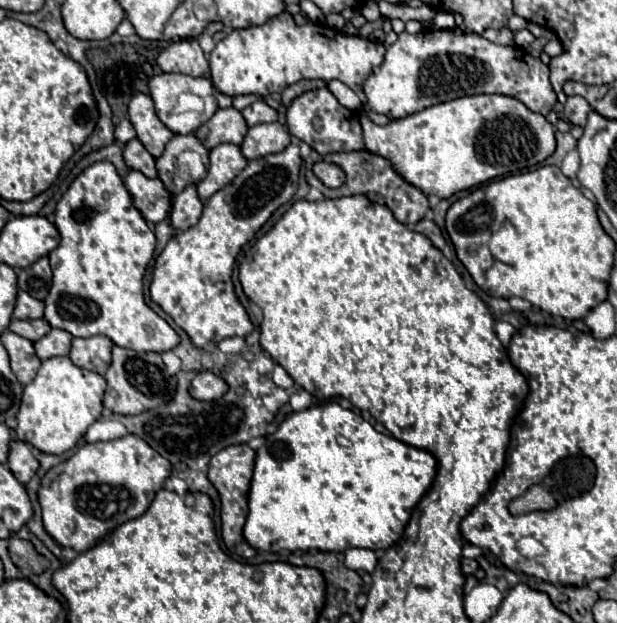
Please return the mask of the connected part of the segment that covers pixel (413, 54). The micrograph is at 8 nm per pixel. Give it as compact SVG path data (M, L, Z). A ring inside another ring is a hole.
M424 29L416 35L400 33L398 41L386 49L382 65L366 79L364 93L366 93L366 107L370 111L386 115L392 121L404 119L412 113L418 113L426 107L432 107L450 99L480 95L480 93L506 93L510 97L516 97L530 111L540 113L540 115L548 115L548 111L556 103L556 93L548 79L548 67L540 59L530 57L522 47L514 49L514 47L496 45L478 33L456 35L452 31L438 31L438 29L434 31Z

